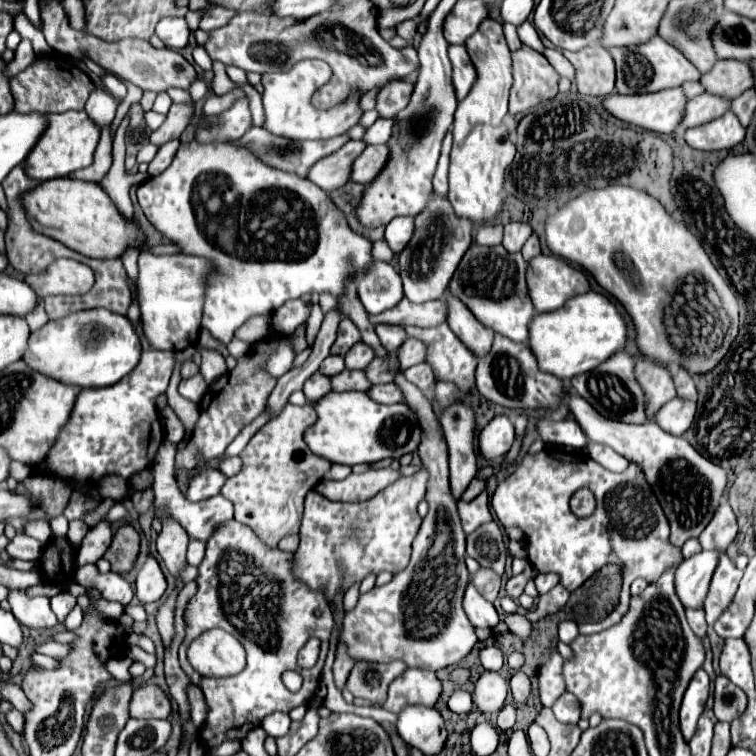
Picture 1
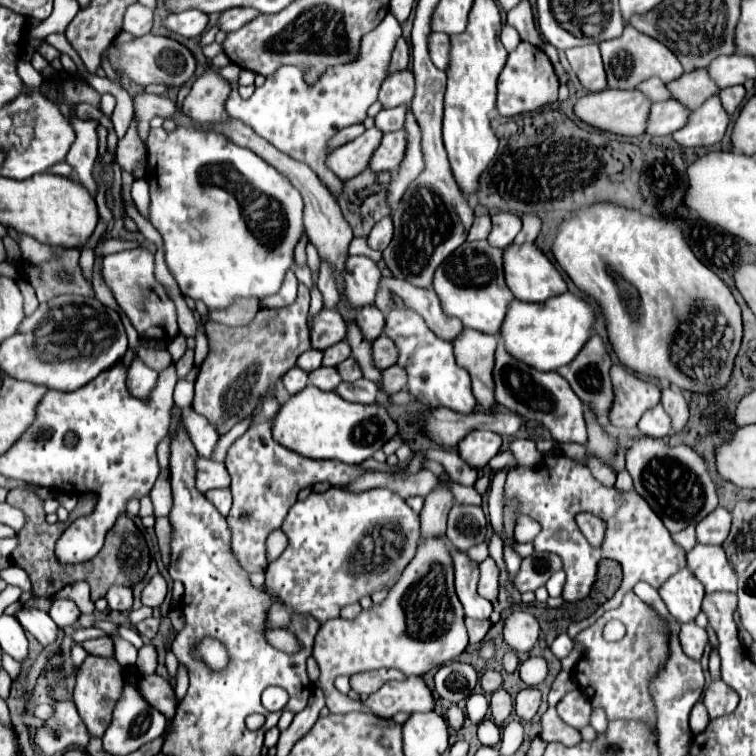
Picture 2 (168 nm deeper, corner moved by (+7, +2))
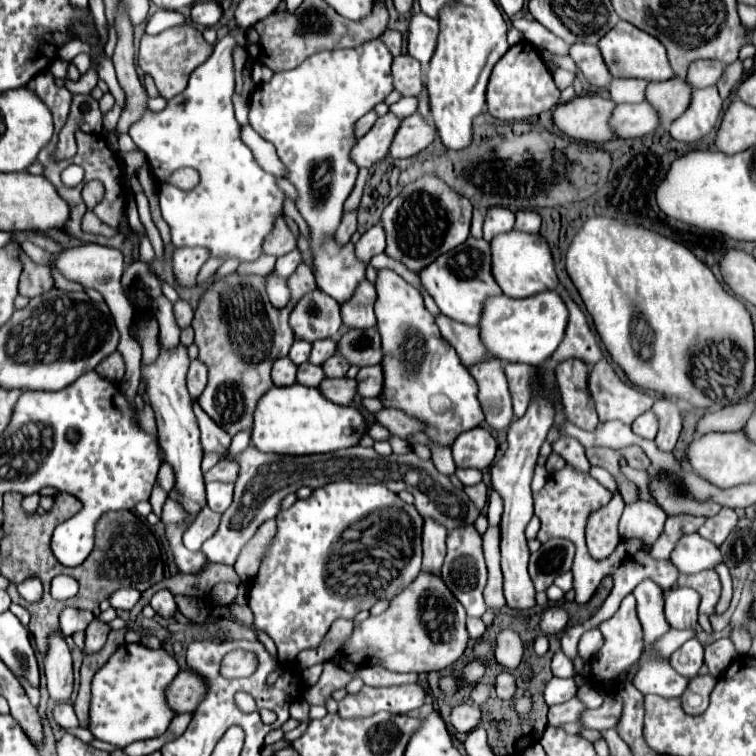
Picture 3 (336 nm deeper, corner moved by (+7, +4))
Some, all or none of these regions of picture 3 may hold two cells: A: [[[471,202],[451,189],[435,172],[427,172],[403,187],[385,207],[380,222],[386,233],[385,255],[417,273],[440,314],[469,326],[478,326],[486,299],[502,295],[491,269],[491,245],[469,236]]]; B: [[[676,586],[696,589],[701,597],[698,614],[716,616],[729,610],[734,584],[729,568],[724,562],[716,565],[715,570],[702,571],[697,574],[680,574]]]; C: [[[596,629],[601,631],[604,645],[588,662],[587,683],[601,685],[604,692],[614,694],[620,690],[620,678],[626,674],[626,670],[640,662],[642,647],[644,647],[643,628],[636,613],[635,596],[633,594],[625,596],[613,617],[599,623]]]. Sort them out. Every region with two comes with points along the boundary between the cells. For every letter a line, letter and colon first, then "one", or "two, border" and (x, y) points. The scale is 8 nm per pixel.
A: two, border (469, 236), (447, 252), (439, 254), (417, 273)
B: two, border (715, 570), (721, 587), (715, 608), (716, 613)
C: one

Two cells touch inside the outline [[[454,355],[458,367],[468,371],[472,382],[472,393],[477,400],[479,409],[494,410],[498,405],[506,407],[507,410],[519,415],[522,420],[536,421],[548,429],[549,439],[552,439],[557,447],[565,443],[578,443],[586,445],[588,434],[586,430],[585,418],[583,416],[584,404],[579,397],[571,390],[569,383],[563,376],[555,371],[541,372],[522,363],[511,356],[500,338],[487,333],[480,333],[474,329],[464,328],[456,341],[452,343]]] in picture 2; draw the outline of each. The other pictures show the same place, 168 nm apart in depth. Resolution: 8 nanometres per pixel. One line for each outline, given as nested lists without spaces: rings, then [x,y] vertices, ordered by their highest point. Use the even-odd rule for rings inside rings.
[[[464,328],[452,343],[458,367],[463,367],[470,374],[472,393],[479,409],[492,411],[498,406],[493,372],[495,352],[500,341],[498,336]]]
[[[500,341],[495,352],[493,372],[495,400],[498,405],[519,415],[522,420],[536,421],[548,429],[549,439],[557,447],[565,443],[586,445],[588,434],[583,416],[584,404],[569,383],[555,371],[541,372],[511,356]]]

